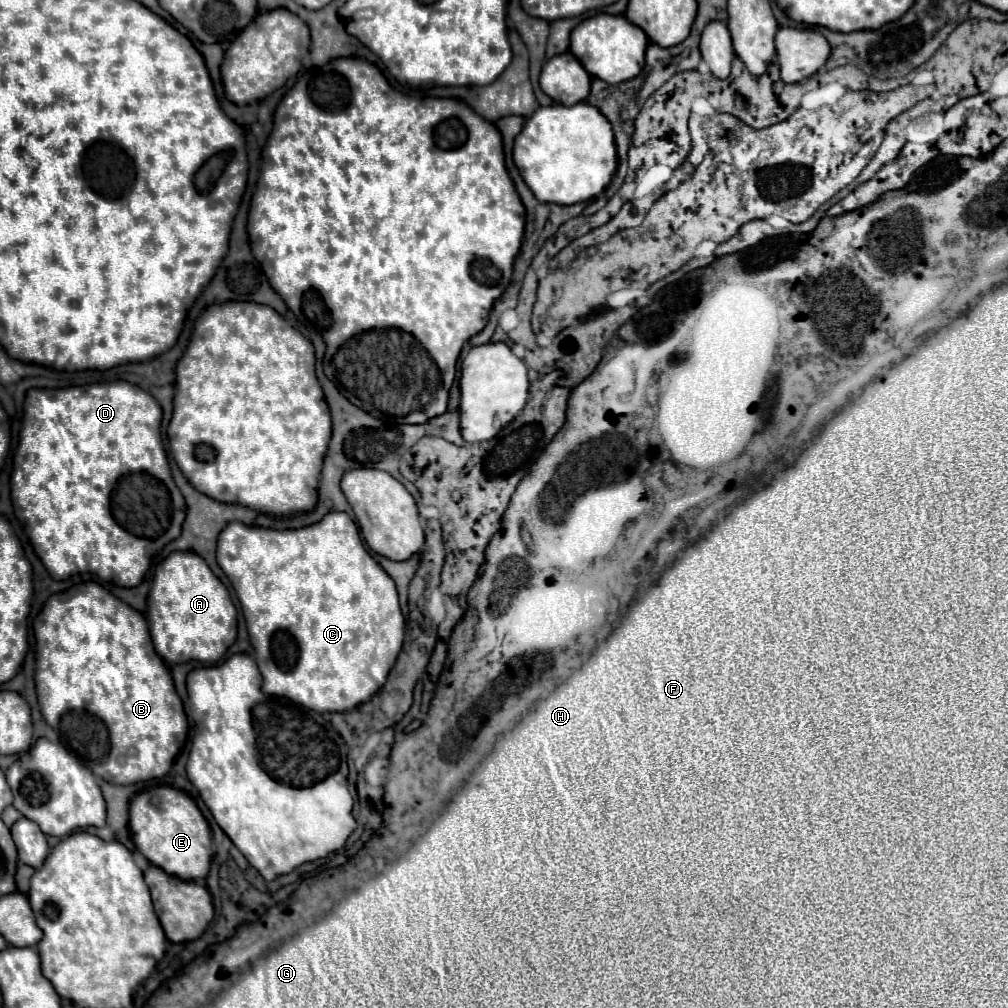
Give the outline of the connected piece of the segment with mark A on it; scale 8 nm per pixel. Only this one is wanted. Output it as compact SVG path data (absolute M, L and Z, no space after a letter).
M172 552L156 566L146 620L154 648L168 664L190 660L218 662L236 640L236 608L230 594L208 564L194 552Z

